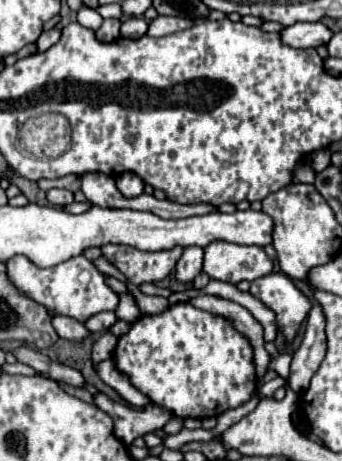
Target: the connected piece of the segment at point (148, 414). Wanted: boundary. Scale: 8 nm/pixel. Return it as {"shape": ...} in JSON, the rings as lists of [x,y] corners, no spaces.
{"shape":[[[97,392],[93,394],[93,402],[97,408],[101,408],[105,414],[111,416],[115,428],[115,436],[123,440],[123,444],[131,444],[135,438],[143,436],[145,432],[153,432],[163,428],[163,424],[171,418],[171,412],[165,408],[159,408],[157,404],[149,404],[147,408],[129,408],[125,404],[113,402],[107,394]]]}

